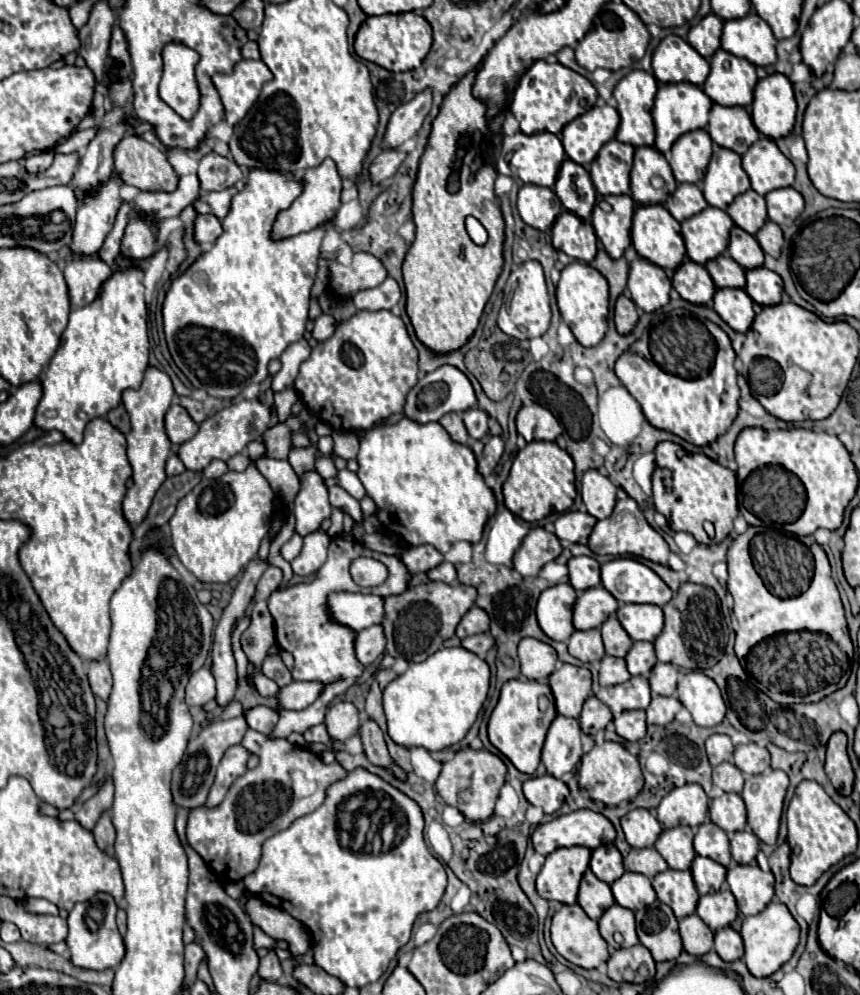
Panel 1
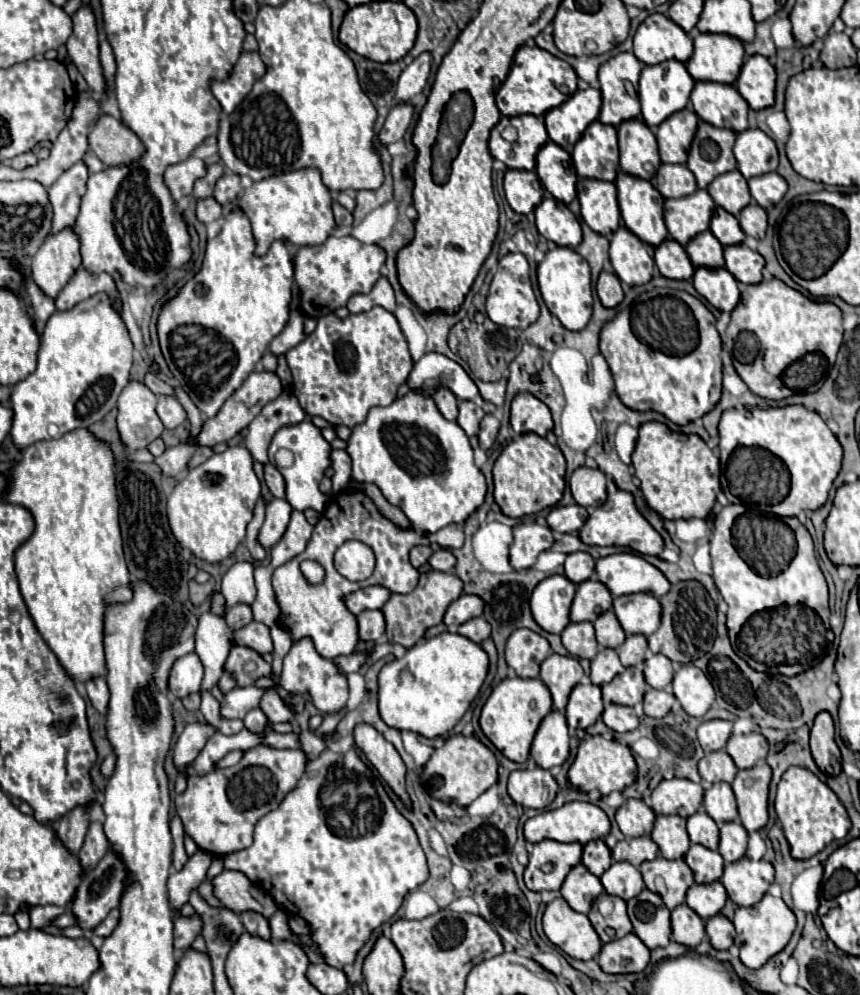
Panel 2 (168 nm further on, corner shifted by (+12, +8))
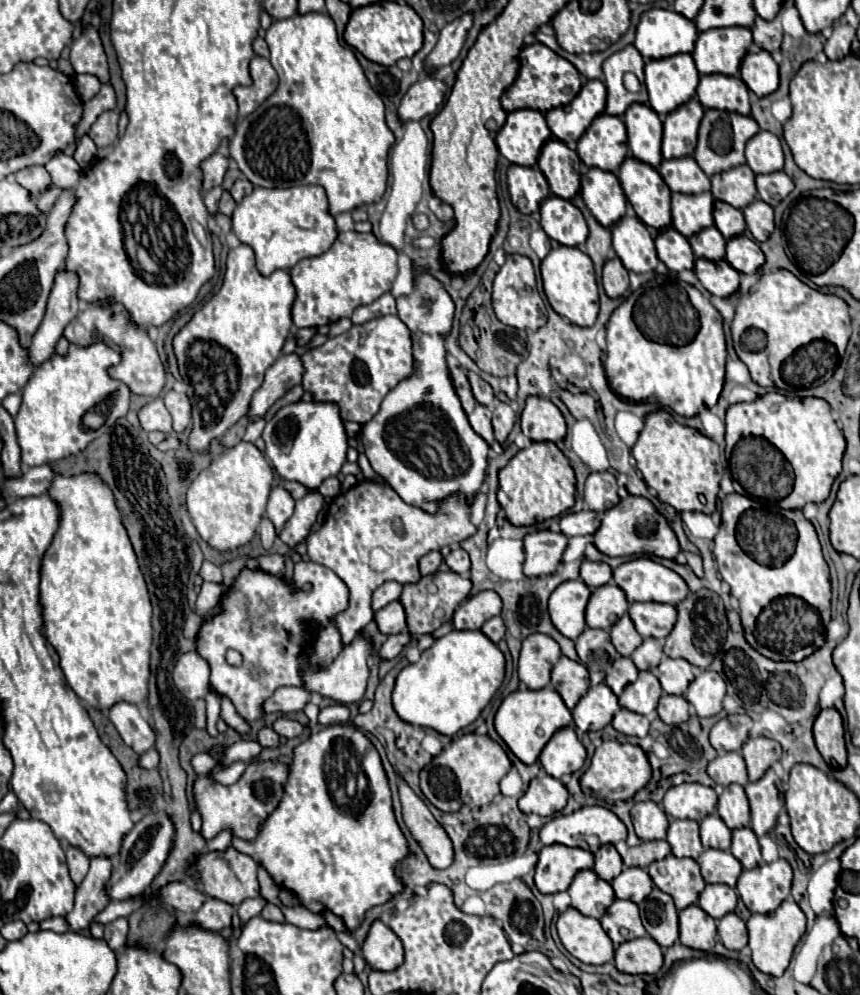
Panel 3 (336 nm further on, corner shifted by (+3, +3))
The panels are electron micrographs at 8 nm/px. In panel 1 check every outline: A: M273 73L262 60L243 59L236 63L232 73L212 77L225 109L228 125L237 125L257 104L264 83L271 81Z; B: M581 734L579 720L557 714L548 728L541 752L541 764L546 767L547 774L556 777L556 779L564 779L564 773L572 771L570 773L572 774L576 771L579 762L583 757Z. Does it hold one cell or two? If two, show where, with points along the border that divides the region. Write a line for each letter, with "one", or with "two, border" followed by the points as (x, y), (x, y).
A: one
B: one

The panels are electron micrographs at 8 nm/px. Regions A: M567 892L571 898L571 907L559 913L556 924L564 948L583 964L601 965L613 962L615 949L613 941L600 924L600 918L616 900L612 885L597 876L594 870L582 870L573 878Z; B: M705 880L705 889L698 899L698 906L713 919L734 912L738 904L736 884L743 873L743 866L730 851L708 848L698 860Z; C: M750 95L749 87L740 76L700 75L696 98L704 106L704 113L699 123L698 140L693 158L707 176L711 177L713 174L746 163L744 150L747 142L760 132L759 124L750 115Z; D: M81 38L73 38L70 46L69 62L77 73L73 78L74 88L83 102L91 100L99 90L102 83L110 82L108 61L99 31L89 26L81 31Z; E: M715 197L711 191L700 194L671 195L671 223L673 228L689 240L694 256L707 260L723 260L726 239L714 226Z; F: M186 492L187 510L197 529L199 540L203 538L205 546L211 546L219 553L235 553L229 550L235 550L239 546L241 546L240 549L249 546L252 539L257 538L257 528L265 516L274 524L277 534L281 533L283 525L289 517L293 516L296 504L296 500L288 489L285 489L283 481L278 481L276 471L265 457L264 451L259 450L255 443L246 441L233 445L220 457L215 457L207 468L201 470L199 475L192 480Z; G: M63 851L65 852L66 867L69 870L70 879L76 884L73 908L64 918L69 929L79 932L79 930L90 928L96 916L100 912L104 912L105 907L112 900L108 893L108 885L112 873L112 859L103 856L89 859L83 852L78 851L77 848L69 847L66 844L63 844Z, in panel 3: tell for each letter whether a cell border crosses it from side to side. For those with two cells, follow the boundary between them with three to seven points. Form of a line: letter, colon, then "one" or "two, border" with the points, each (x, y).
A: two, border (571, 907), (574, 907), (584, 915), (599, 919)
B: two, border (706, 883), (726, 883), (735, 889)
C: two, border (704, 107), (733, 110), (749, 115)
D: two, border (77, 73), (92, 73), (101, 83)
E: two, border (713, 225), (703, 227), (693, 233), (688, 239)
F: two, border (277, 480), (268, 492), (265, 515)
G: two, border (90, 859), (89, 867), (77, 887)

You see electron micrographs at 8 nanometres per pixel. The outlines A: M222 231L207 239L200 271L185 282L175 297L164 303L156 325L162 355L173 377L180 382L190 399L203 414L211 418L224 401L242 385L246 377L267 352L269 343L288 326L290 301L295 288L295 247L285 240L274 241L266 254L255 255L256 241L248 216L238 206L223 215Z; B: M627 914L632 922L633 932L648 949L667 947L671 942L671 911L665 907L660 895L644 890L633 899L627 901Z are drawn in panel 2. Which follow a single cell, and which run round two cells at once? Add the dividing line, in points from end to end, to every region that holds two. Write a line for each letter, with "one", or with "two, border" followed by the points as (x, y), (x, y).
A: one
B: one

